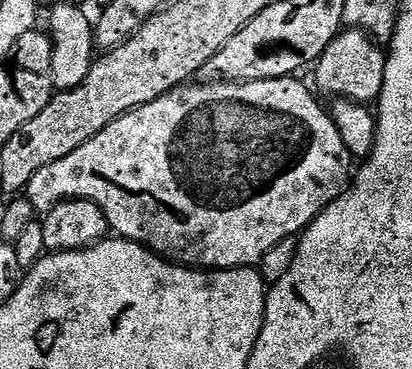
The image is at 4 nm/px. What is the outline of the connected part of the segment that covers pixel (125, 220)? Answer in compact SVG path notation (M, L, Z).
M290 76L219 85L185 83L179 89L171 89L166 95L122 115L117 121L98 131L94 139L70 151L66 159L58 159L42 167L42 171L37 171L30 179L26 199L32 204L33 210L40 215L49 213L60 201L92 201L102 211L102 215L106 215L109 230L117 238L136 241L163 257L164 260L178 265L199 267L204 271L247 269L259 266L260 260L271 249L278 247L282 239L293 239L303 233L326 206L340 197L354 177L354 158L350 155L350 151L346 151L346 143L342 143L342 135L338 135L338 127L332 119L331 112L325 106L323 109L316 102L317 94L311 88L308 90L302 82L296 80L300 79Z

